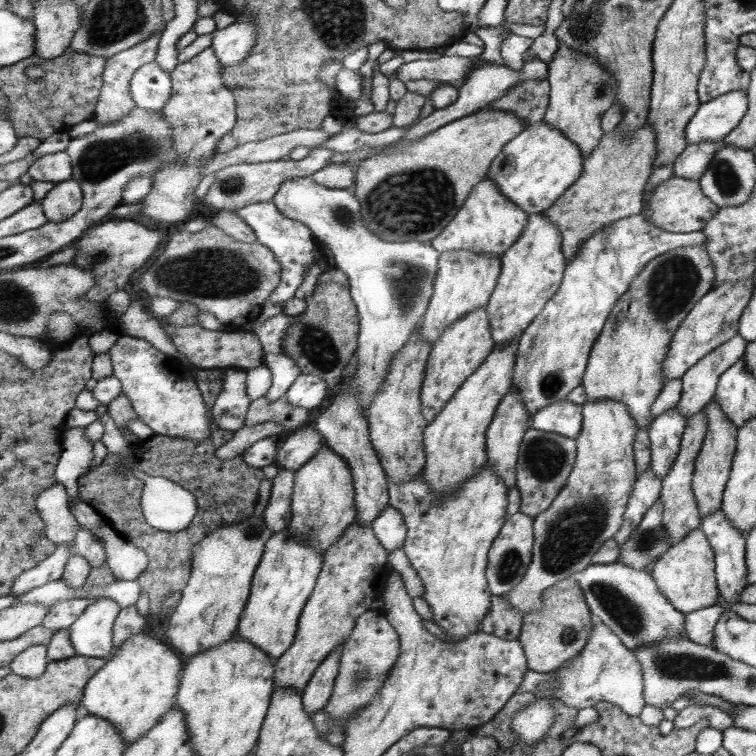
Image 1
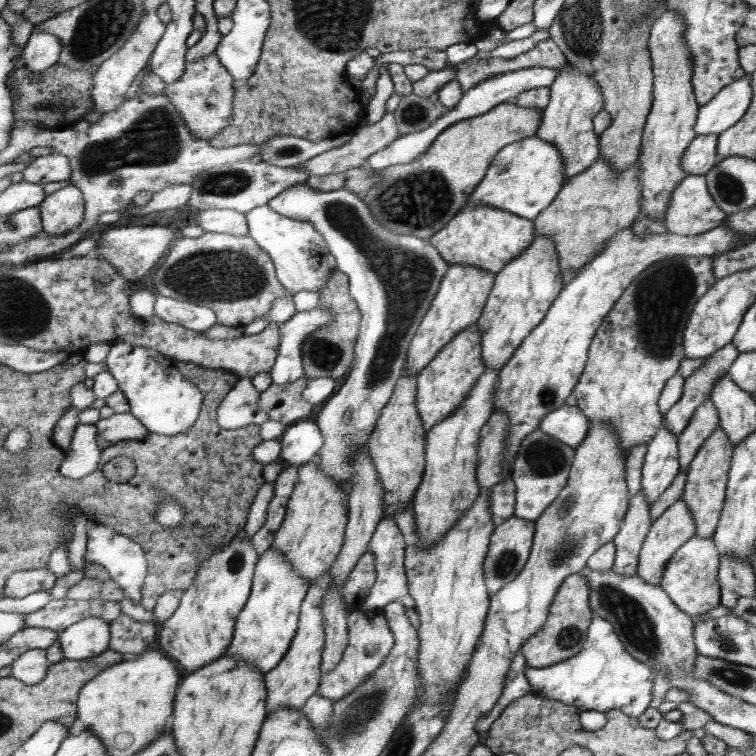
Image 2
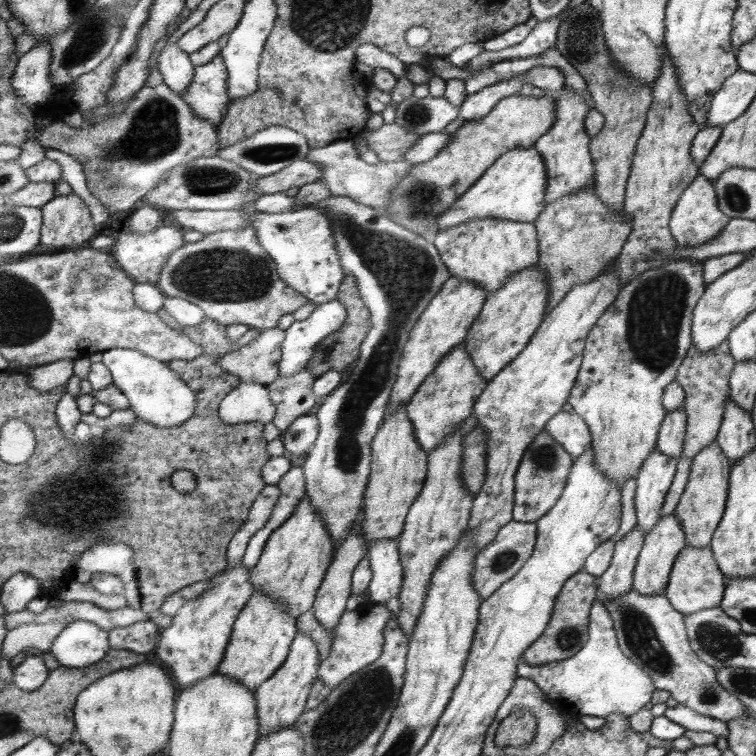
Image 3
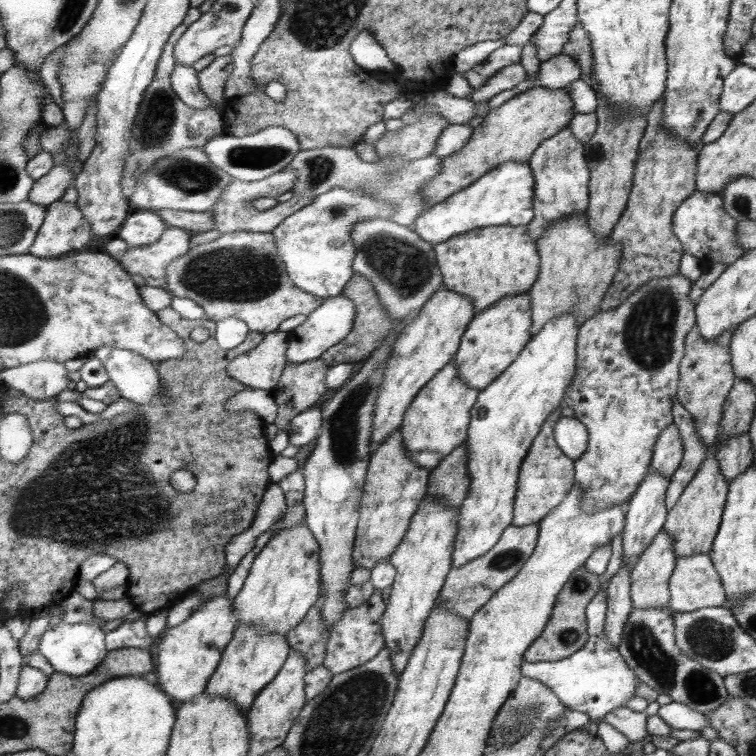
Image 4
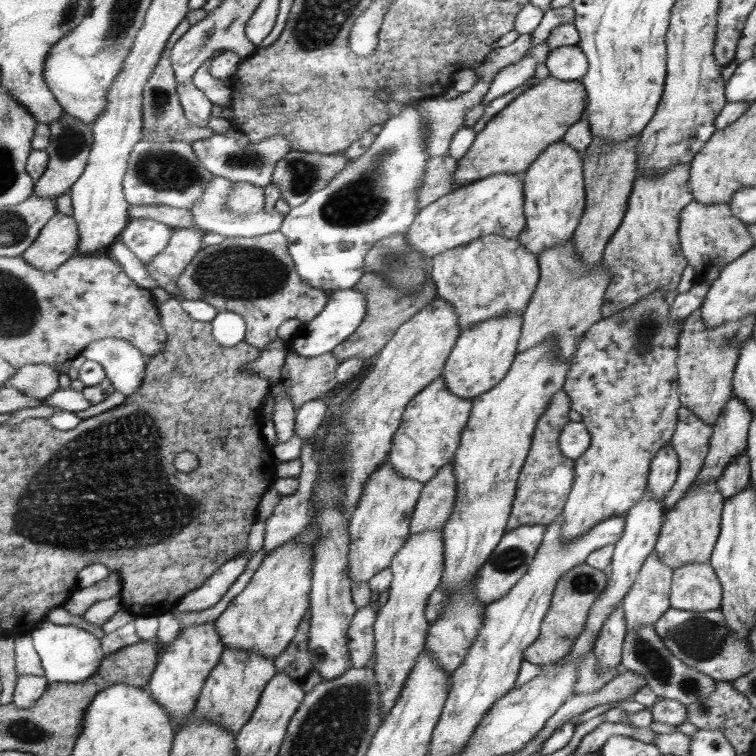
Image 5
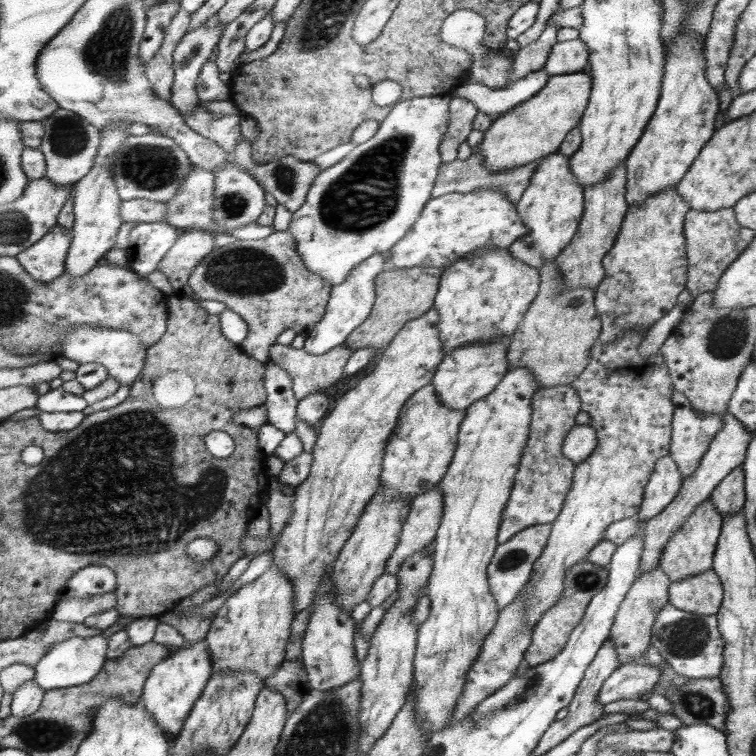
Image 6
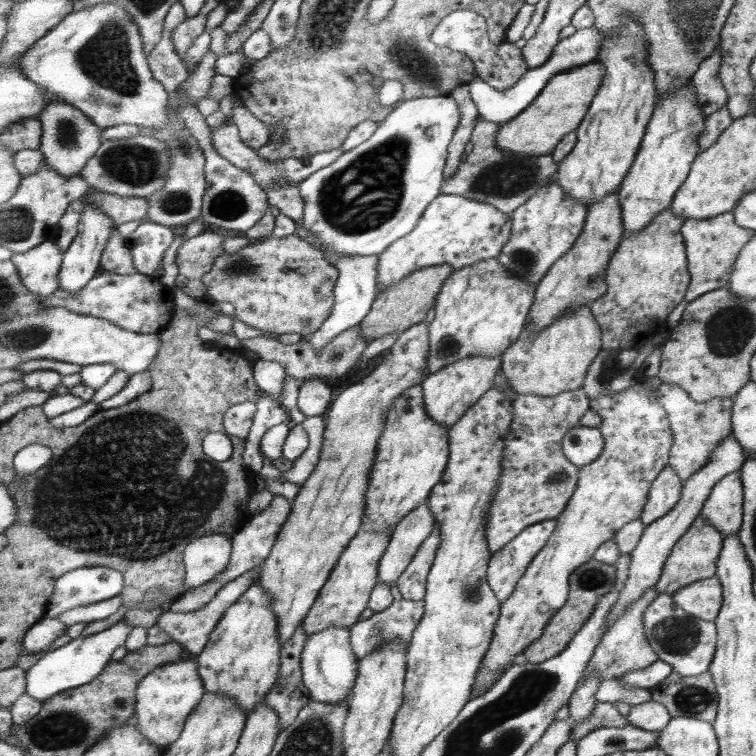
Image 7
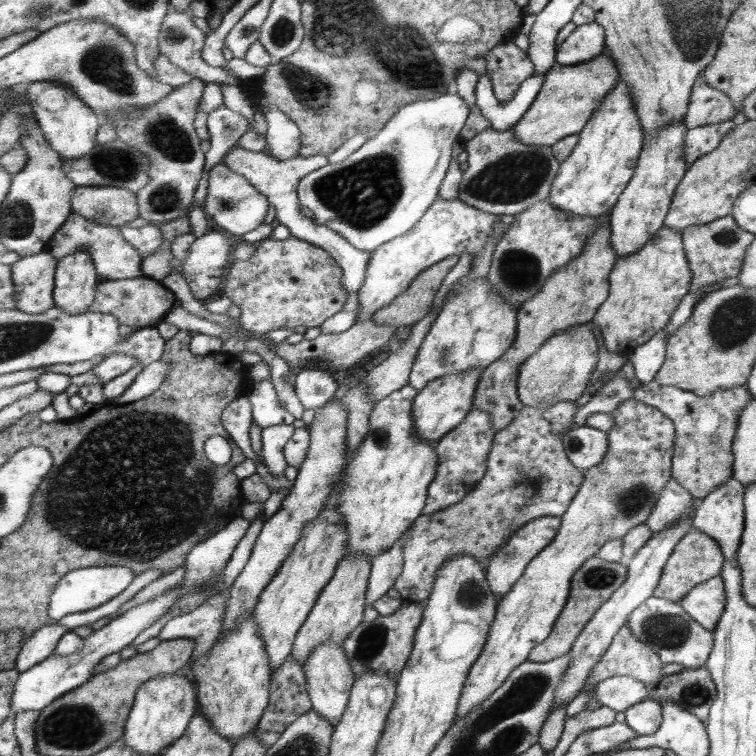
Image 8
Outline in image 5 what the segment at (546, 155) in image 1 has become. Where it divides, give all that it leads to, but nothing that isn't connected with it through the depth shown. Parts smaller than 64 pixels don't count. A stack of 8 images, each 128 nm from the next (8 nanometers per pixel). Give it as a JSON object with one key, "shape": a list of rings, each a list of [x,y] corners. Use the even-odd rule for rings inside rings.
{"shape":[[[497,173],[442,196],[417,213],[416,220],[406,233],[409,243],[433,258],[492,234],[519,238],[528,221],[525,214],[525,183],[521,177],[523,175],[518,173]]]}

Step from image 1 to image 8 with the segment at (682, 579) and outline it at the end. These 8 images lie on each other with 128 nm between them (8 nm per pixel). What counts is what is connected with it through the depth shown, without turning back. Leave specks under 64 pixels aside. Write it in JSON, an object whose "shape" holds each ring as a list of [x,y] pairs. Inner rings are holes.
{"shape":[[[721,576],[701,581],[677,603],[695,623],[713,632],[725,605],[725,590]]]}

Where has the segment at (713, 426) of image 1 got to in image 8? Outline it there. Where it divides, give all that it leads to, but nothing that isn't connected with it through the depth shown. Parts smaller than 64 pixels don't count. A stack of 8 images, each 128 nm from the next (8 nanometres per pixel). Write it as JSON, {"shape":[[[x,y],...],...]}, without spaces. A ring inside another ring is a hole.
{"shape":[[[691,528],[672,549],[669,559],[663,565],[663,570],[652,595],[677,603],[693,586],[708,578],[717,576],[721,570],[723,560],[724,557],[719,546],[705,533]]]}

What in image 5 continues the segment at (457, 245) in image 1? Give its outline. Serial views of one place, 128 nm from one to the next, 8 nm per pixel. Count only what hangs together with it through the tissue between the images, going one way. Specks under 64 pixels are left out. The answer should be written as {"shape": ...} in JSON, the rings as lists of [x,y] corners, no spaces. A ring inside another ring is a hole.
{"shape":[[[492,234],[477,238],[467,245],[438,254],[431,258],[431,264],[430,274],[436,283],[437,294],[455,305],[462,331],[493,317],[501,317],[507,313],[524,313],[540,281],[540,259],[523,245],[518,237],[509,238]]]}

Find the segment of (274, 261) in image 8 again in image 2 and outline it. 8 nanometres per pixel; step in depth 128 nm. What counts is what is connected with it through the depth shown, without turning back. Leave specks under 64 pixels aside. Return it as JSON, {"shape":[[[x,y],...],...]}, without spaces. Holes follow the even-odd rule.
{"shape":[[[207,231],[202,237],[199,238],[180,236],[177,239],[177,245],[173,246],[173,249],[169,251],[169,254],[166,254],[165,264],[161,264],[161,266],[157,269],[157,272],[155,272],[152,284],[155,288],[157,288],[157,290],[155,290],[156,294],[177,298],[177,300],[184,300],[185,302],[193,302],[193,304],[199,304],[199,306],[211,307],[217,315],[219,324],[234,327],[238,327],[239,325],[247,326],[253,321],[261,320],[261,317],[268,316],[268,314],[272,312],[273,305],[276,304],[279,297],[289,297],[289,295],[295,296],[295,294],[289,294],[289,290],[285,290],[283,284],[281,284],[278,279],[276,266],[271,258],[271,255],[266,250],[263,250],[263,248],[257,244],[257,241],[254,238],[251,238],[250,234],[237,236],[234,234]]]}

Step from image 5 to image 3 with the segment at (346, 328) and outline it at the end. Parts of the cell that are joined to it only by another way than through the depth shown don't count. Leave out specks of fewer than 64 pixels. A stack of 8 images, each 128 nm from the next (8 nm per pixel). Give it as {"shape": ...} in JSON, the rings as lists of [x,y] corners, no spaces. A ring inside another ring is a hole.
{"shape":[[[335,299],[318,307],[303,320],[295,320],[285,330],[286,339],[281,359],[281,378],[295,376],[308,368],[315,347],[347,321],[347,308]]]}

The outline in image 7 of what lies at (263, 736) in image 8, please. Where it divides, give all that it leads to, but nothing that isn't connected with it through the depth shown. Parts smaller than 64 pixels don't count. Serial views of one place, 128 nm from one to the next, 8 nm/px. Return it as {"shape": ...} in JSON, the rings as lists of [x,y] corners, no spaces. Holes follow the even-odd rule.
{"shape":[[[303,626],[281,648],[280,677],[266,697],[267,705],[281,715],[281,731],[295,722],[311,699],[302,673],[303,649],[309,638]]]}

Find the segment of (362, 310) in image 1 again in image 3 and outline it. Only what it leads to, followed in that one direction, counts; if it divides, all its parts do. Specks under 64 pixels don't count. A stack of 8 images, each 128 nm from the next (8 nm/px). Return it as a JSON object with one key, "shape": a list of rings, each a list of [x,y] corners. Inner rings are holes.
{"shape":[[[284,192],[263,194],[254,202],[253,210],[282,213],[297,208],[321,208],[329,216],[333,232],[337,238],[337,247],[340,248],[341,262],[348,275],[353,276],[360,284],[361,295],[371,310],[373,328],[369,329],[363,345],[361,356],[355,362],[350,377],[341,383],[328,397],[316,412],[320,424],[320,434],[308,452],[302,468],[305,470],[306,493],[312,498],[313,505],[320,511],[324,522],[328,525],[337,547],[353,532],[353,526],[360,517],[364,507],[364,494],[368,489],[372,474],[372,446],[377,436],[385,414],[388,410],[393,388],[397,382],[397,372],[400,369],[405,344],[409,342],[412,330],[420,321],[421,314],[428,309],[433,298],[440,293],[446,281],[452,278],[440,250],[427,235],[418,235],[408,227],[395,222],[389,214],[372,206],[361,204],[345,195],[331,195],[323,200],[313,201],[307,205],[299,205],[297,196],[287,196]]]}

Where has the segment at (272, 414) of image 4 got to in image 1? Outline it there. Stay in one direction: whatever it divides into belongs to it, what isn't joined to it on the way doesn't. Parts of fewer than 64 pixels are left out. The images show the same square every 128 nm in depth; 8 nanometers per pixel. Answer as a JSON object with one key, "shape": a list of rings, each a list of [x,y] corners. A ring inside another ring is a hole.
{"shape":[[[225,369],[225,390],[217,395],[213,405],[212,420],[218,427],[235,433],[245,426],[252,403],[247,392],[247,379],[245,369]]]}

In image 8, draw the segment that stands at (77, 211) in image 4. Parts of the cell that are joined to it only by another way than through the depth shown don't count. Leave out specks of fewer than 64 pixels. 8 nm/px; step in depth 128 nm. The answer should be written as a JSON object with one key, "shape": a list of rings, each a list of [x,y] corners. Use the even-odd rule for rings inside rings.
{"shape":[[[48,249],[13,263],[16,308],[29,314],[43,314],[56,306],[56,271],[60,260]]]}

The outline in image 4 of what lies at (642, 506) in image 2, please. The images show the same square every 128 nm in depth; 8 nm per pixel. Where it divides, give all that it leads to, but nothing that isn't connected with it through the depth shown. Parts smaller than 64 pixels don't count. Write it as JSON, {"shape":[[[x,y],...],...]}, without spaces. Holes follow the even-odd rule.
{"shape":[[[619,565],[617,572],[607,579],[605,587],[605,637],[617,648],[625,623],[633,609],[631,600],[631,570],[627,565]]]}

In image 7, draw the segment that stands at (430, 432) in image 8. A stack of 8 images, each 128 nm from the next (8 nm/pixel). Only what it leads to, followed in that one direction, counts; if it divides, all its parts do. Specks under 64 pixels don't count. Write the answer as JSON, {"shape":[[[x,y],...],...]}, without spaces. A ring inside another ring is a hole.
{"shape":[[[472,356],[465,357],[425,378],[421,385],[424,387],[425,407],[433,419],[447,425],[455,425],[464,414],[479,402],[484,394],[493,389],[499,372],[504,365],[504,359],[499,357]]]}

